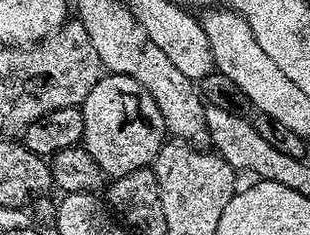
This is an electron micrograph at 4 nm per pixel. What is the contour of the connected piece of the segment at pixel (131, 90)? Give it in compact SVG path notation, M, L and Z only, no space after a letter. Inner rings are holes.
M107 73L99 78L80 109L84 116L81 145L106 173L107 179L122 178L128 172L147 169L167 141L164 116L160 116L156 100L152 100L150 93L136 84L132 76Z

